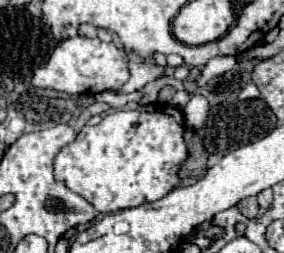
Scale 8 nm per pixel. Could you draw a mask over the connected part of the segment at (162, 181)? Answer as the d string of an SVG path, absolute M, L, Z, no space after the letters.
M167 103L109 113L99 125L85 125L77 139L55 155L55 179L87 199L99 213L113 213L157 201L181 183L179 171L189 155L183 131L183 113Z

